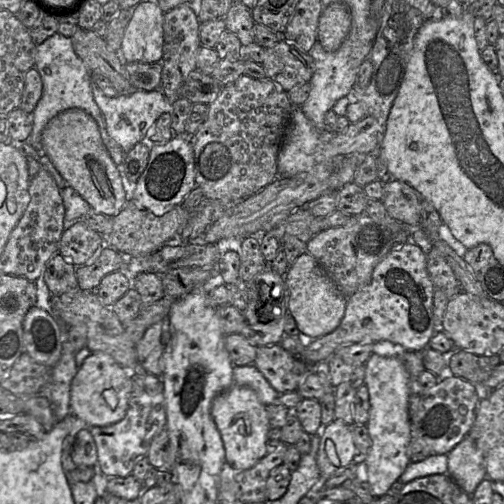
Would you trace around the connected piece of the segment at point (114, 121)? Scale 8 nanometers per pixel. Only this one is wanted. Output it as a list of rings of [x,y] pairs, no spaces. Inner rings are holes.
[[[92,81],[94,100],[101,110],[108,135],[127,153],[137,143],[147,141],[147,134],[157,119],[165,112],[171,112],[171,104],[160,89],[152,91],[133,90],[116,97],[106,96]]]

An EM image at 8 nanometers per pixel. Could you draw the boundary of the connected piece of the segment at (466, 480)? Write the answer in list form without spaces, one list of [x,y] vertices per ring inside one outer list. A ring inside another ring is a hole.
[[[467,434],[448,454],[447,474],[470,496],[487,477],[483,456]]]

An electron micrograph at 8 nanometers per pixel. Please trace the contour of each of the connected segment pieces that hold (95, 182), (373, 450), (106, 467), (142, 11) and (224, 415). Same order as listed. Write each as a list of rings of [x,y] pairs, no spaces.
[[[71,108],[59,113],[42,133],[42,151],[66,183],[98,213],[114,217],[122,210],[127,195],[118,166],[109,155],[94,118],[86,111]]]
[[[372,353],[365,363],[364,384],[368,387],[370,402],[366,425],[371,438],[371,447],[365,464],[368,483],[376,498],[388,494],[393,483],[399,480],[410,463],[408,457],[411,441],[409,379],[409,372],[399,357]]]
[[[144,391],[140,395],[132,395],[125,417],[119,422],[109,426],[93,426],[88,430],[94,438],[97,447],[97,461],[100,470],[107,477],[126,477],[131,474],[136,462],[147,455],[151,442],[164,428],[166,428],[167,416],[165,398],[163,392]]]
[[[141,1],[125,29],[119,54],[125,63],[161,62],[164,12],[155,3]]]
[[[233,384],[218,394],[211,405],[211,416],[221,435],[226,463],[235,471],[252,468],[267,454],[270,425],[266,406],[259,401],[251,388]]]

